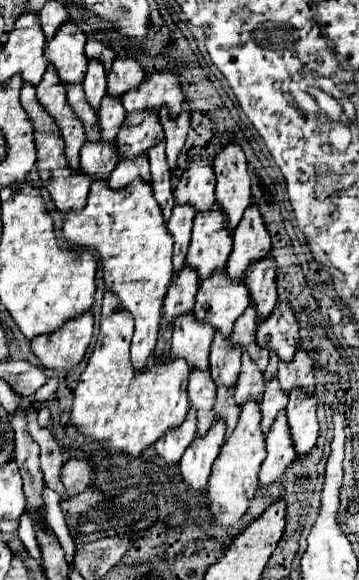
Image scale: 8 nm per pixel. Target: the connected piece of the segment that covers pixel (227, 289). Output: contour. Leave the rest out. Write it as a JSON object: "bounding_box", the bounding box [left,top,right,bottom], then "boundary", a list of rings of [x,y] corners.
{"bounding_box":[193,271,249,337],"boundary":[[[217,271],[213,279],[205,279],[197,291],[197,303],[193,307],[199,321],[211,323],[221,329],[225,337],[231,335],[235,319],[249,307],[249,291],[245,291],[245,281],[229,283],[225,271]]]}

